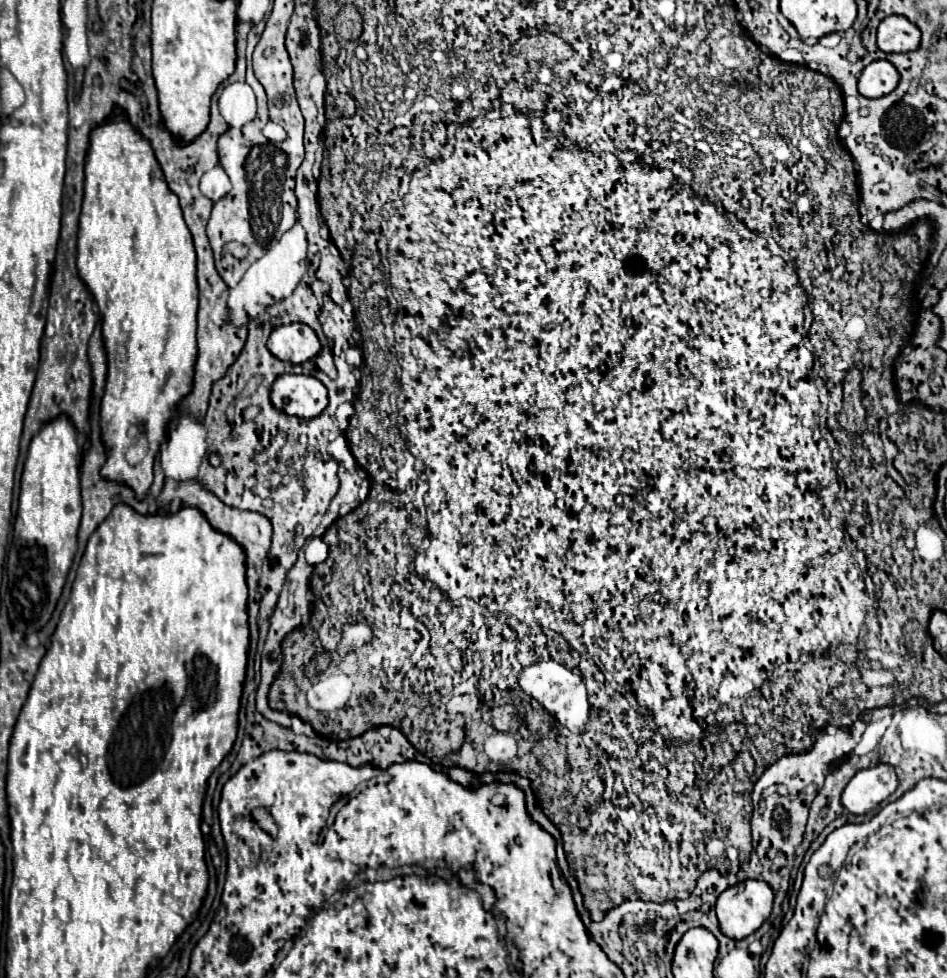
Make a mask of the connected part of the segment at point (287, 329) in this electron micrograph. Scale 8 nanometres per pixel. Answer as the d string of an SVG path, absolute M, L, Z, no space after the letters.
M282 324L276 326L268 338L268 350L292 364L304 364L322 350L316 332L306 324Z

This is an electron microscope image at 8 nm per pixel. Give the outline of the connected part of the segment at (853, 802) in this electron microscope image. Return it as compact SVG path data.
M878 764L876 768L866 768L864 772L858 772L850 782L848 786L844 788L842 792L842 806L850 812L850 814L856 814L856 816L866 816L870 814L880 802L884 802L898 786L898 778L896 778L896 772L892 766L888 764Z

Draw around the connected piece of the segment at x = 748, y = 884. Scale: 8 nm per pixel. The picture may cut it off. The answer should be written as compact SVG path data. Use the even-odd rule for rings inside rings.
M744 880L720 894L716 914L720 930L732 940L754 934L770 916L774 892L766 882Z

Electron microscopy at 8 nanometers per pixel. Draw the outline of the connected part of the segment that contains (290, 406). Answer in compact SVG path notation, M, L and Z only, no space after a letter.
M284 374L272 384L272 404L288 414L302 420L320 416L328 406L326 386L314 376Z

